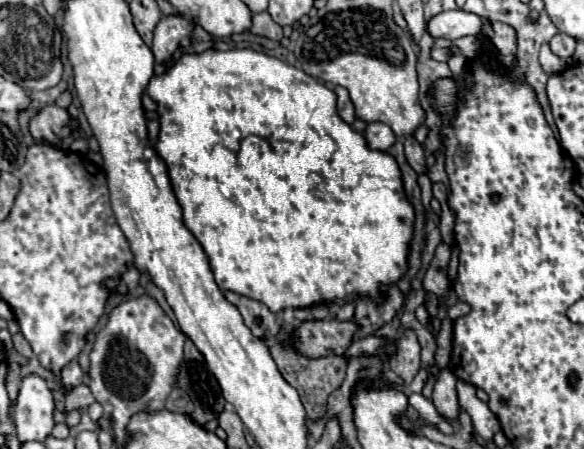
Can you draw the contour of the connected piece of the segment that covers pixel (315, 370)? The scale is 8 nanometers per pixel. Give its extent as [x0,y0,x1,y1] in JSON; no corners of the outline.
[271,324,347,422]

